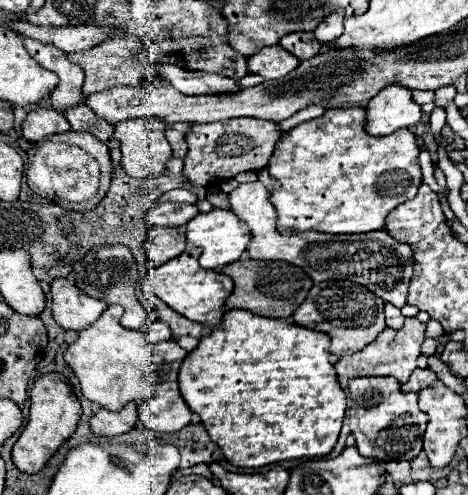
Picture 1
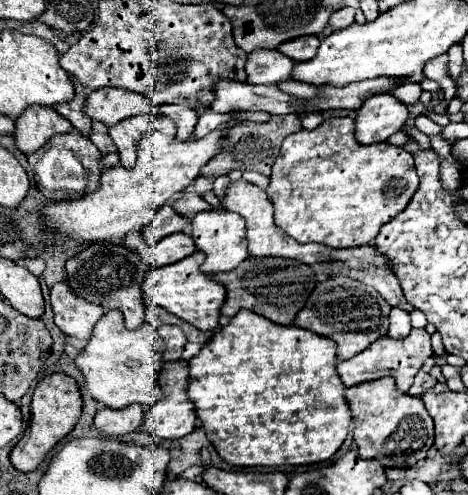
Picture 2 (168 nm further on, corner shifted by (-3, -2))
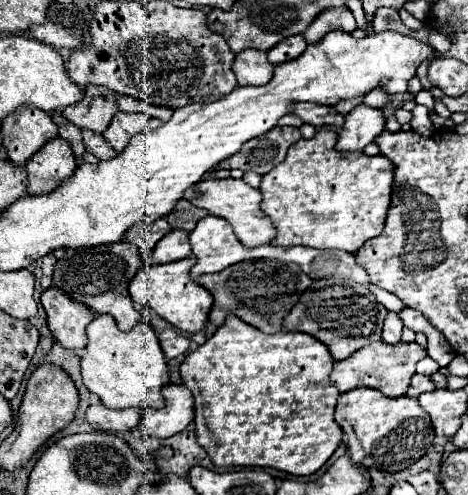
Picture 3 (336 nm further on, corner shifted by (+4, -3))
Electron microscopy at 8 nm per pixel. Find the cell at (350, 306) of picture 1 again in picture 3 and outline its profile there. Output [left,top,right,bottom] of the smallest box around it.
[283,285,387,361]

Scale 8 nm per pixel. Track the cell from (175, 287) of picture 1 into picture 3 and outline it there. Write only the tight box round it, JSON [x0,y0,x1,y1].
[129,257,213,333]

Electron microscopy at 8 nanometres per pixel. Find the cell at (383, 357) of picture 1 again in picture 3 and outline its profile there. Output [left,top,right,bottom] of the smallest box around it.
[331,341,427,397]

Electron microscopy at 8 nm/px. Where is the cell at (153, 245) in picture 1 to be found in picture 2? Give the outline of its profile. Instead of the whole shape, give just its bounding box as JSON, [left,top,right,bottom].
[154,232,196,266]

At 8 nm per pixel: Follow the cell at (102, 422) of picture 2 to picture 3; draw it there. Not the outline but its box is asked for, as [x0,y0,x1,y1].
[87,403,141,433]

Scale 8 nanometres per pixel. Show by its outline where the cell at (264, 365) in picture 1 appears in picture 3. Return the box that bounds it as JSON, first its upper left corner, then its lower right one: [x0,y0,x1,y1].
[179,315,343,475]

